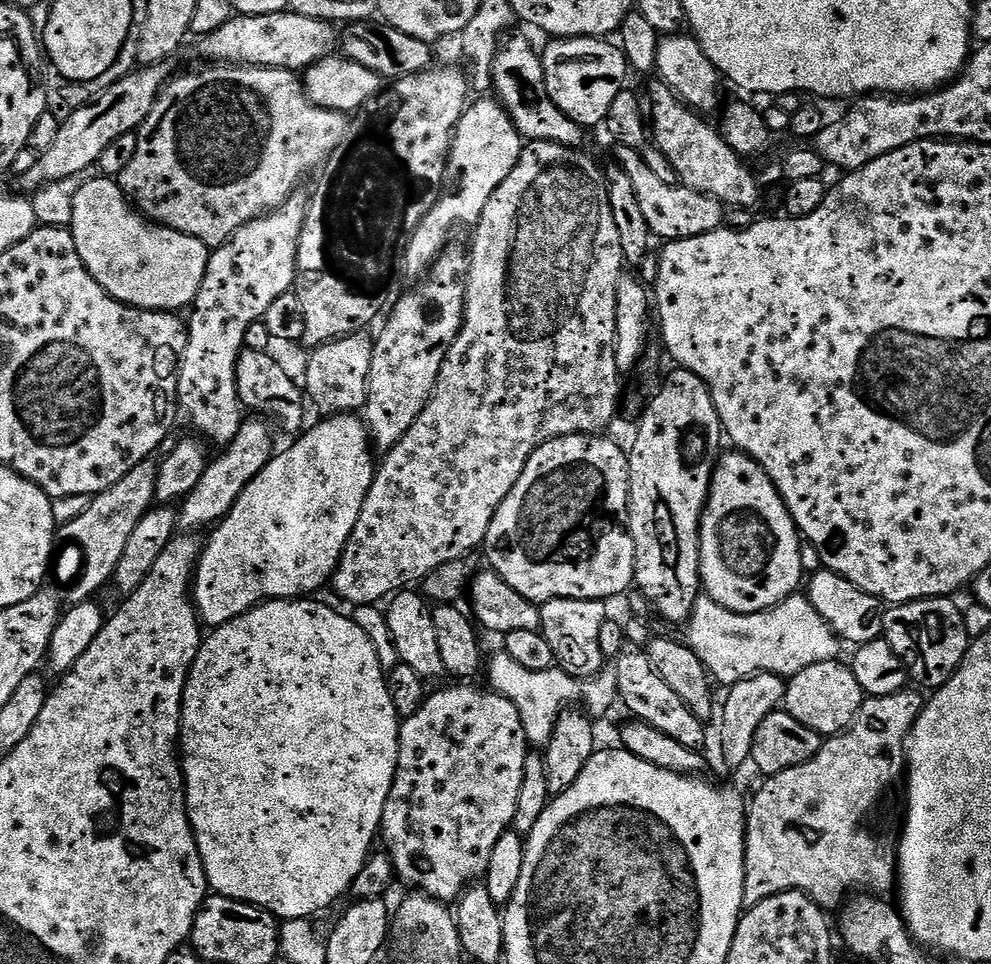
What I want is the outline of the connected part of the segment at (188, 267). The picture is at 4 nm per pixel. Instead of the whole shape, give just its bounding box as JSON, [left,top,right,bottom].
[70,179,210,312]

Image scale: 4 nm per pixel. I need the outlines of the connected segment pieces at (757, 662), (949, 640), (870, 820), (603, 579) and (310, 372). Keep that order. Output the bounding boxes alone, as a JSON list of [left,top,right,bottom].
[[691,594,841,678],[883,596,970,690],[744,690,925,910],[482,435,636,602],[303,331,373,412]]

